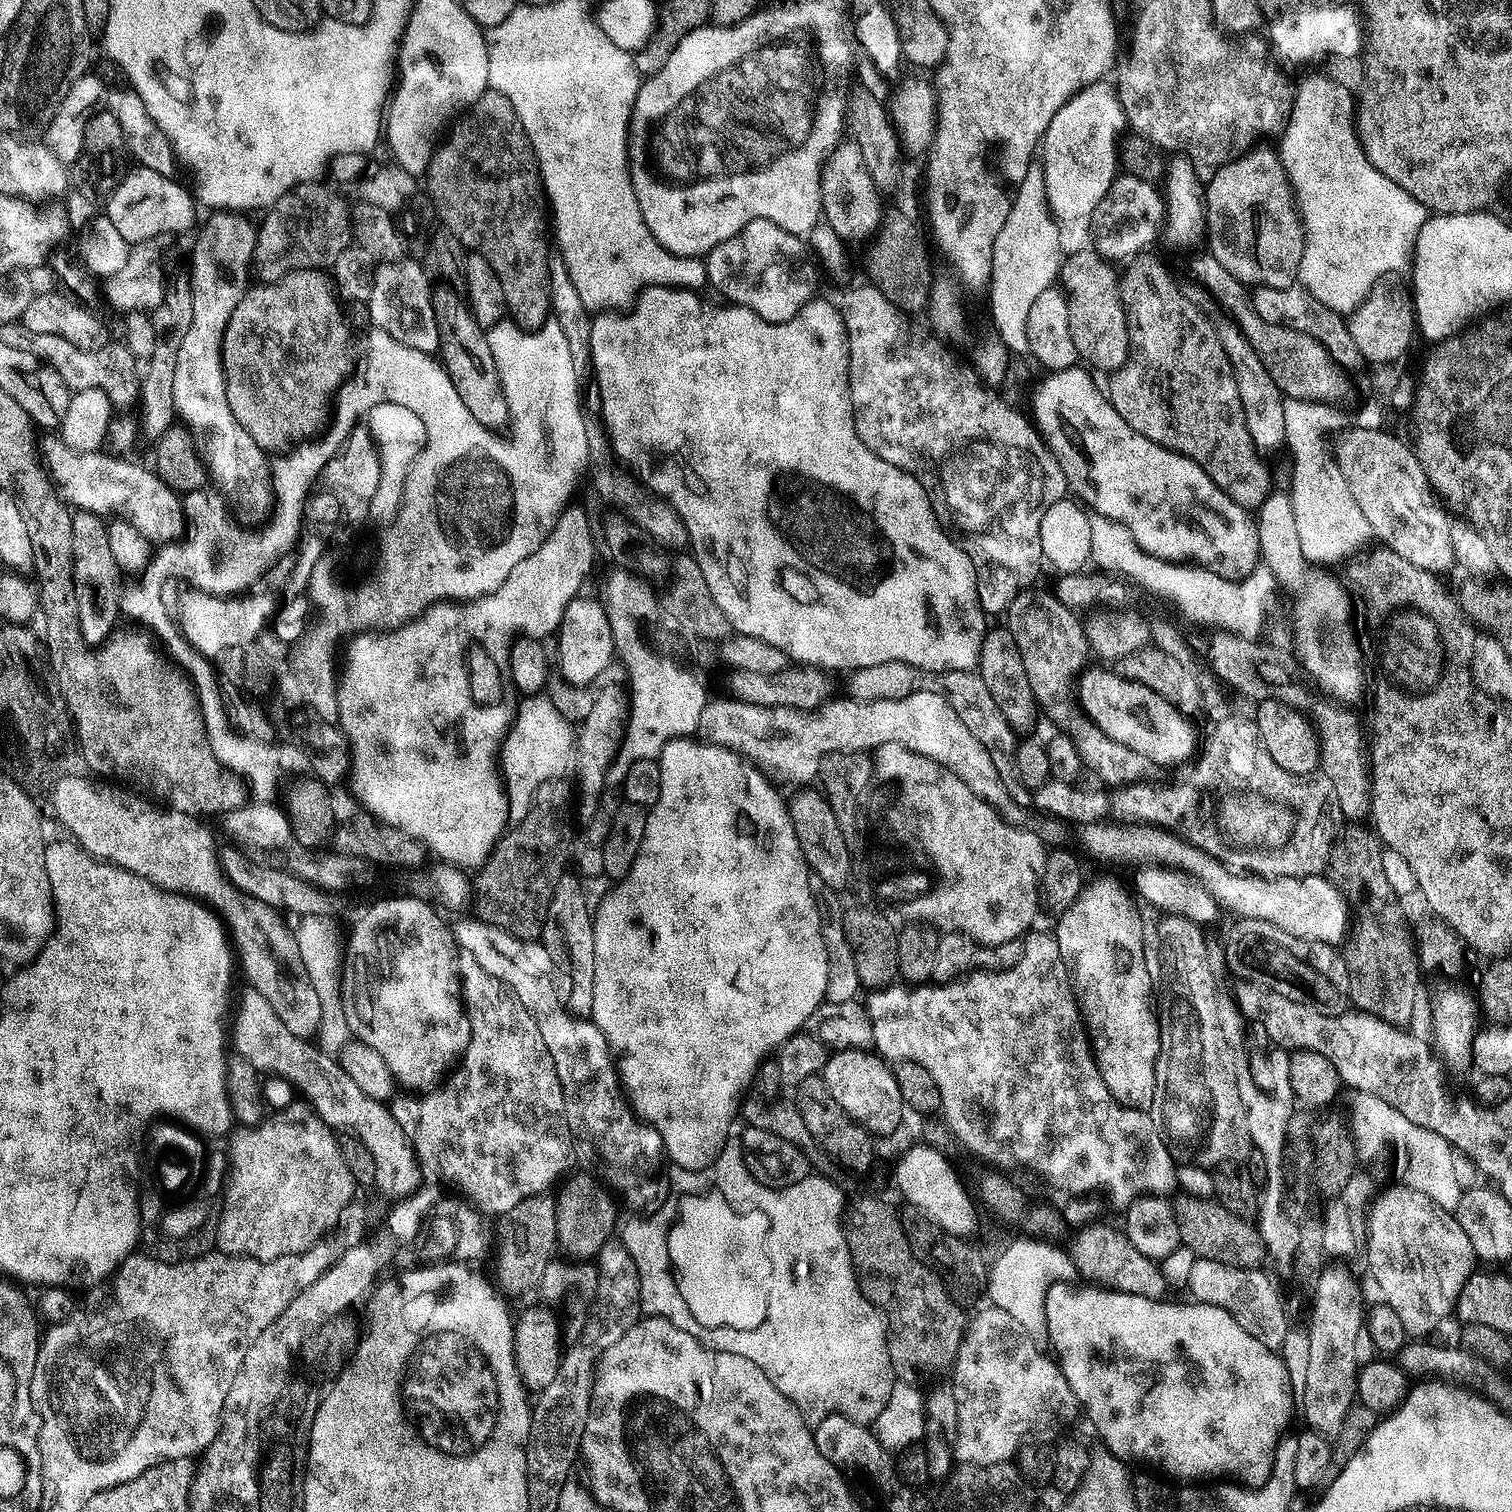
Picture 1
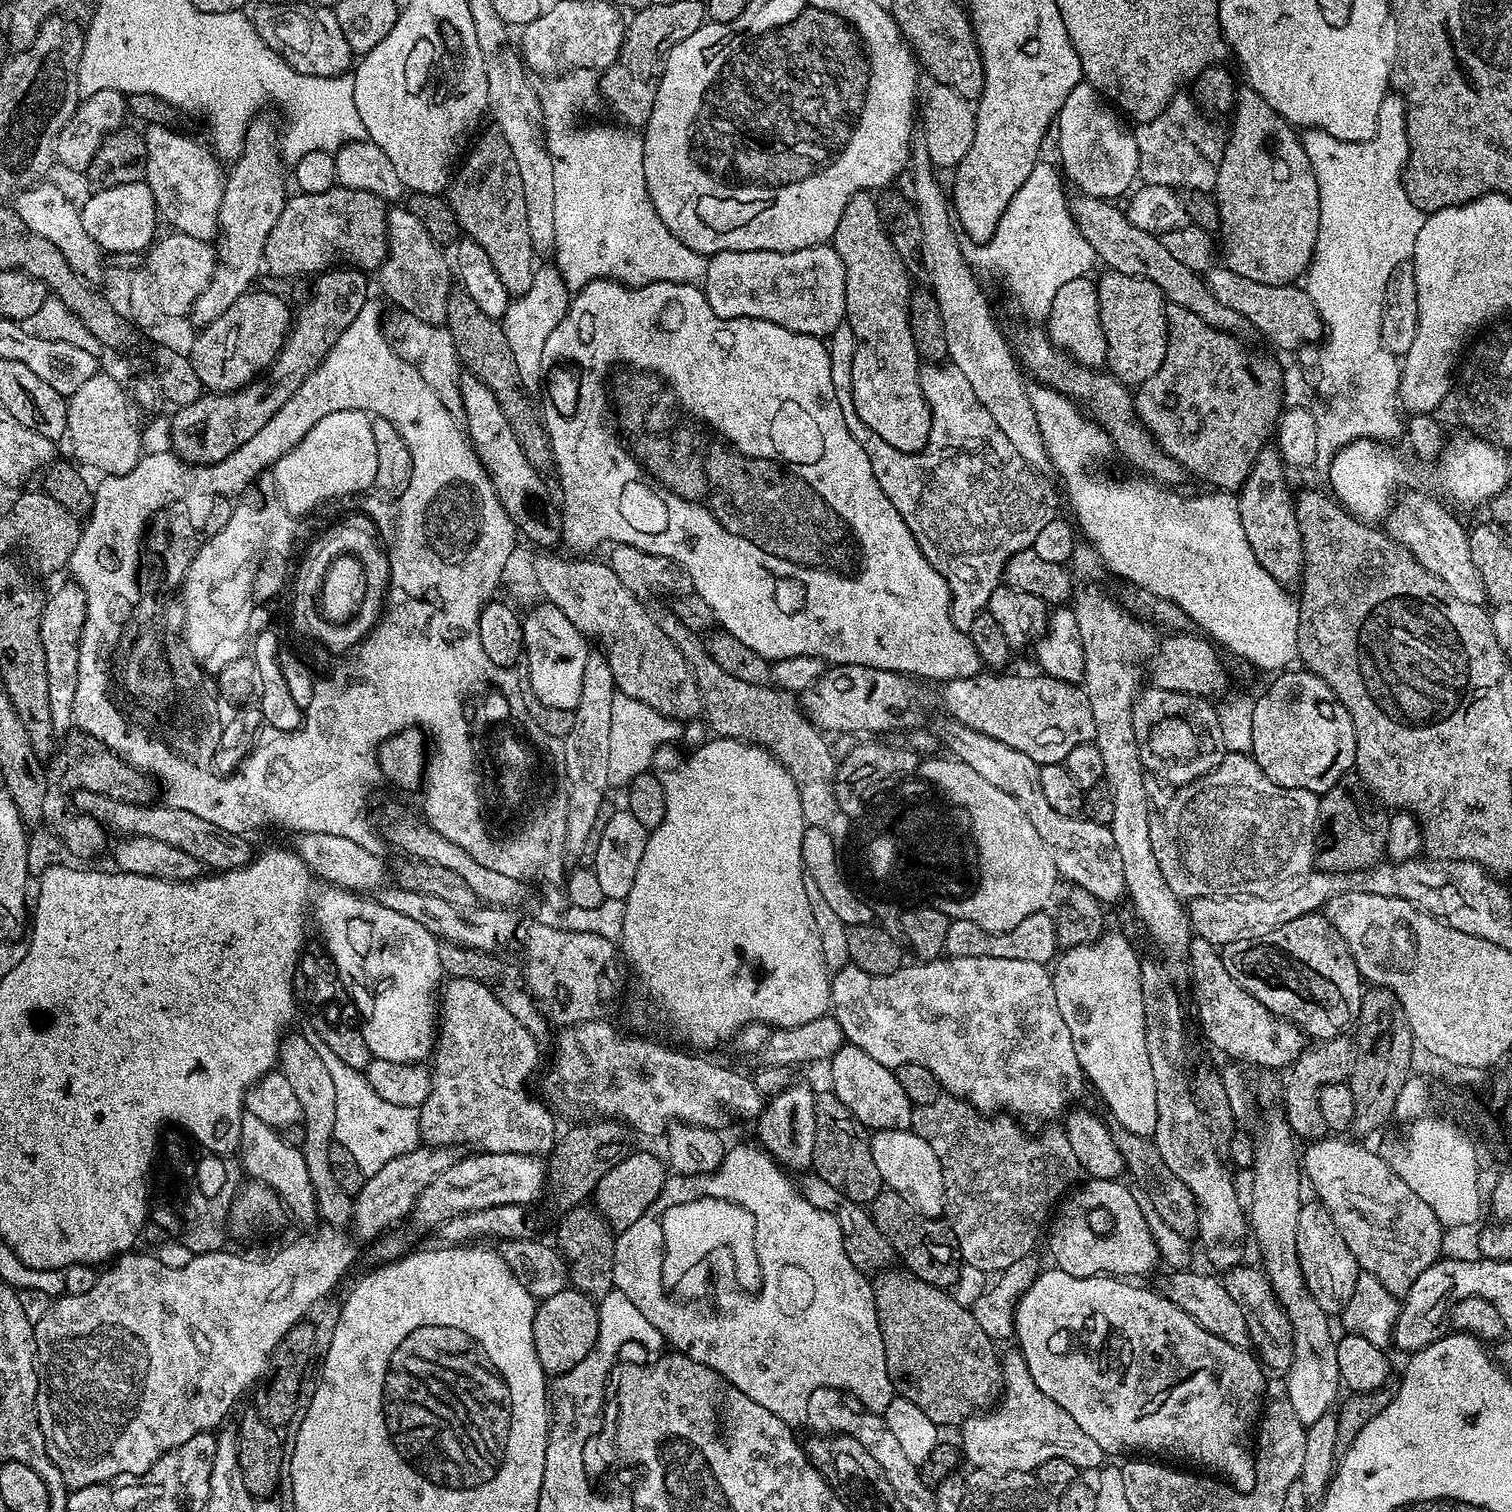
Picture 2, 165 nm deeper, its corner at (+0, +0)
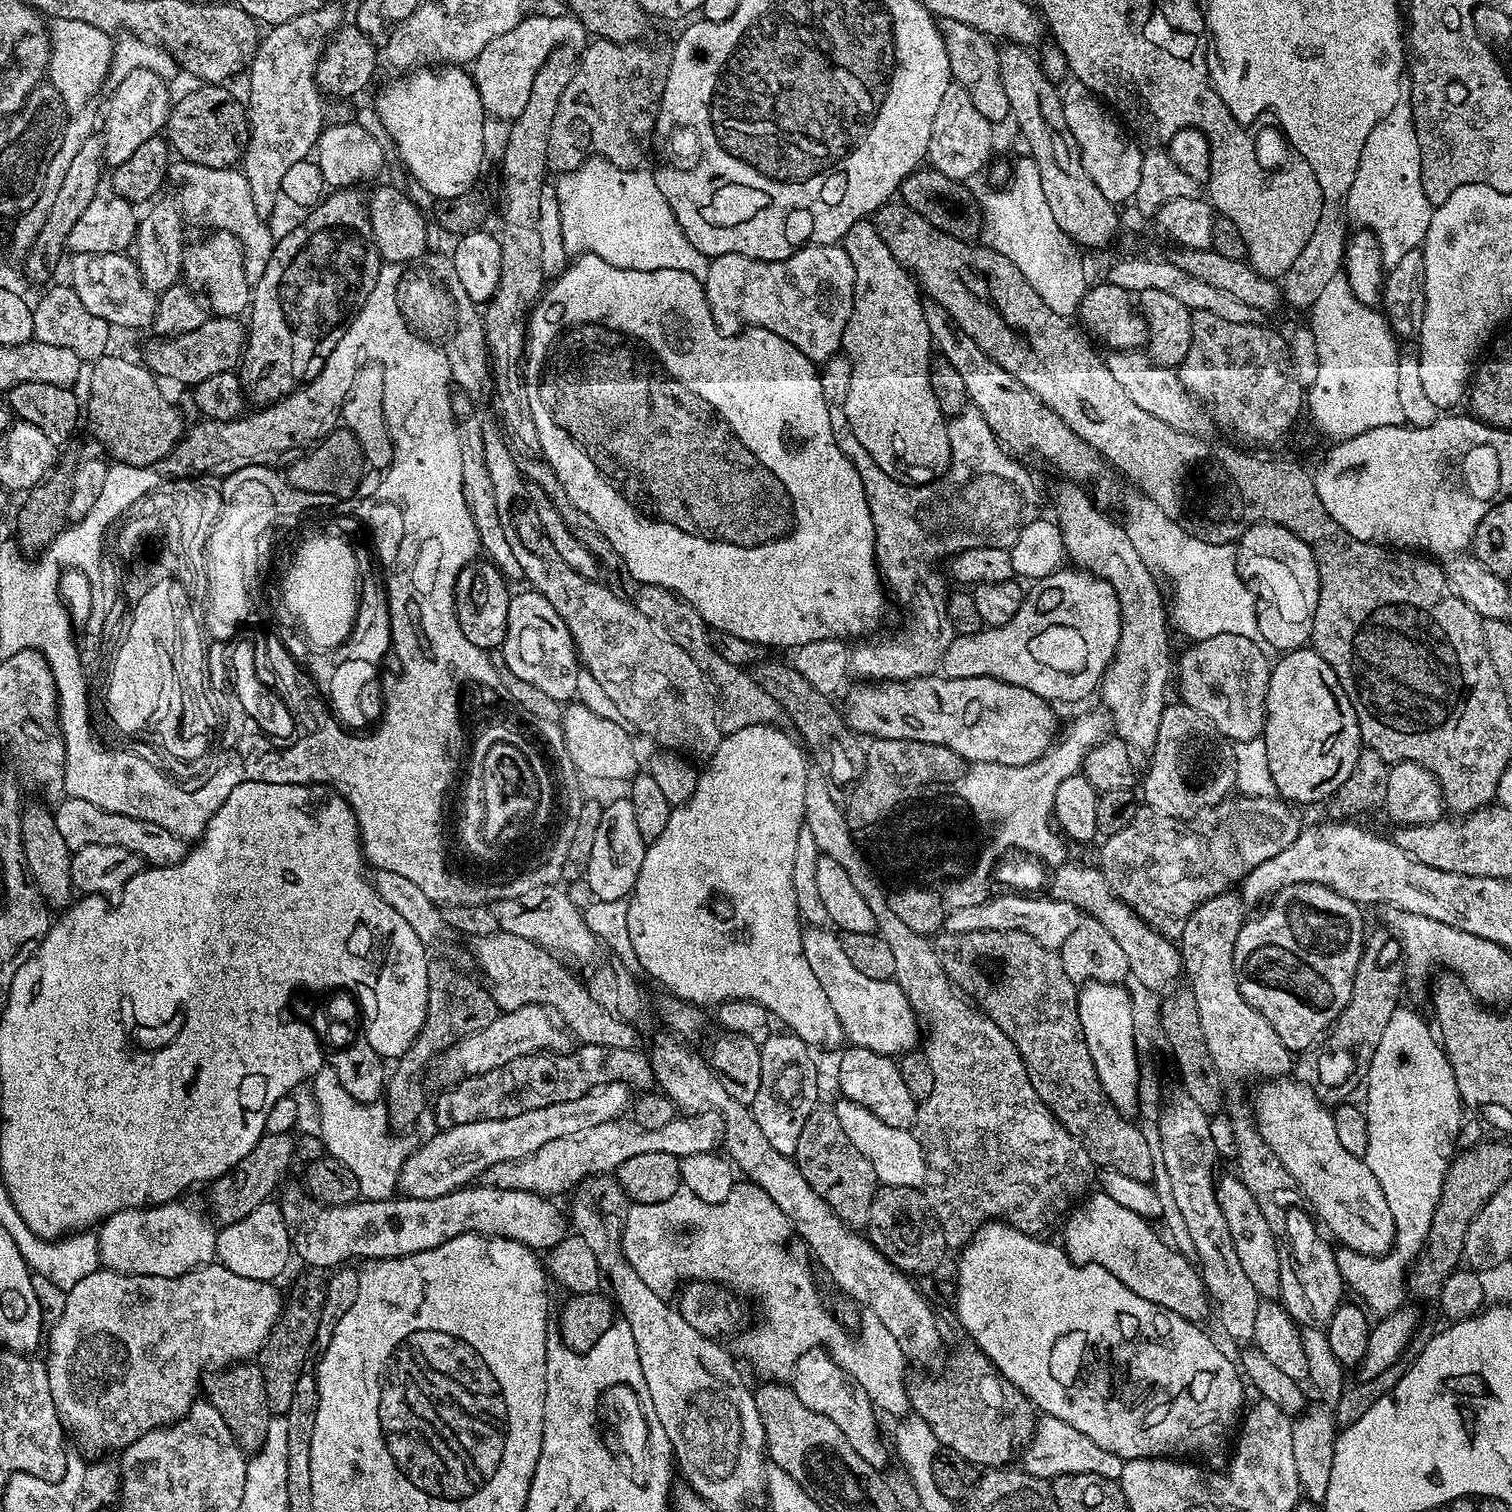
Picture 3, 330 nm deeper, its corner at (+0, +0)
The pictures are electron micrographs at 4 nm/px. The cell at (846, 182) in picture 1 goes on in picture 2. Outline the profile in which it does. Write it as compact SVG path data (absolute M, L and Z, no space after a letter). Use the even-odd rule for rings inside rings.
M865 190L854 194L850 202L846 202L846 210L842 210L842 218L838 218L838 230L834 230L830 244L836 249L838 258L842 258L844 267L844 319L856 335L856 349L852 363L852 397L854 410L882 442L894 446L894 450L903 452L919 452L928 442L930 432L930 406L922 394L920 385L920 369L922 361L914 346L914 334L910 334L908 307L914 291L914 285L908 281L910 269L894 250L894 242L886 234L882 226L882 218L878 214L877 197Z

